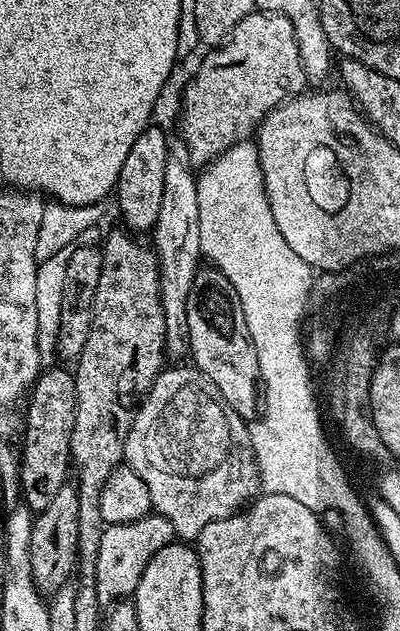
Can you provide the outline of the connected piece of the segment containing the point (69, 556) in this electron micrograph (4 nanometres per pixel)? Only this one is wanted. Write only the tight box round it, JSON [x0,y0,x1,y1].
[30,482,78,597]

